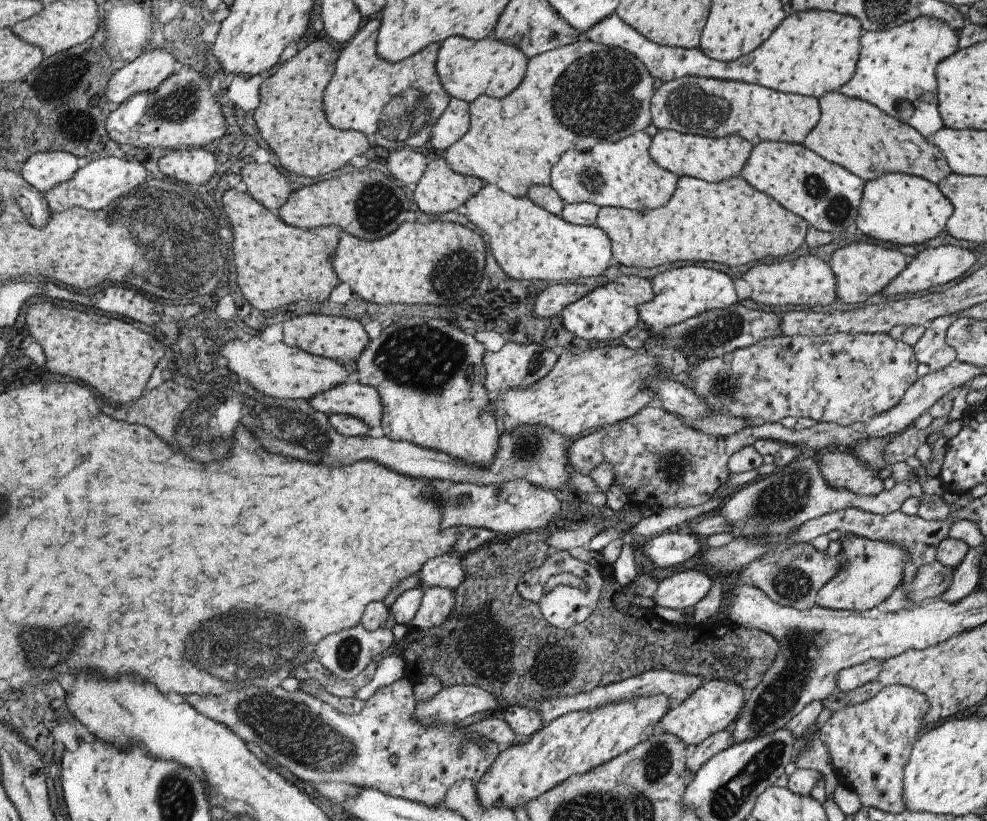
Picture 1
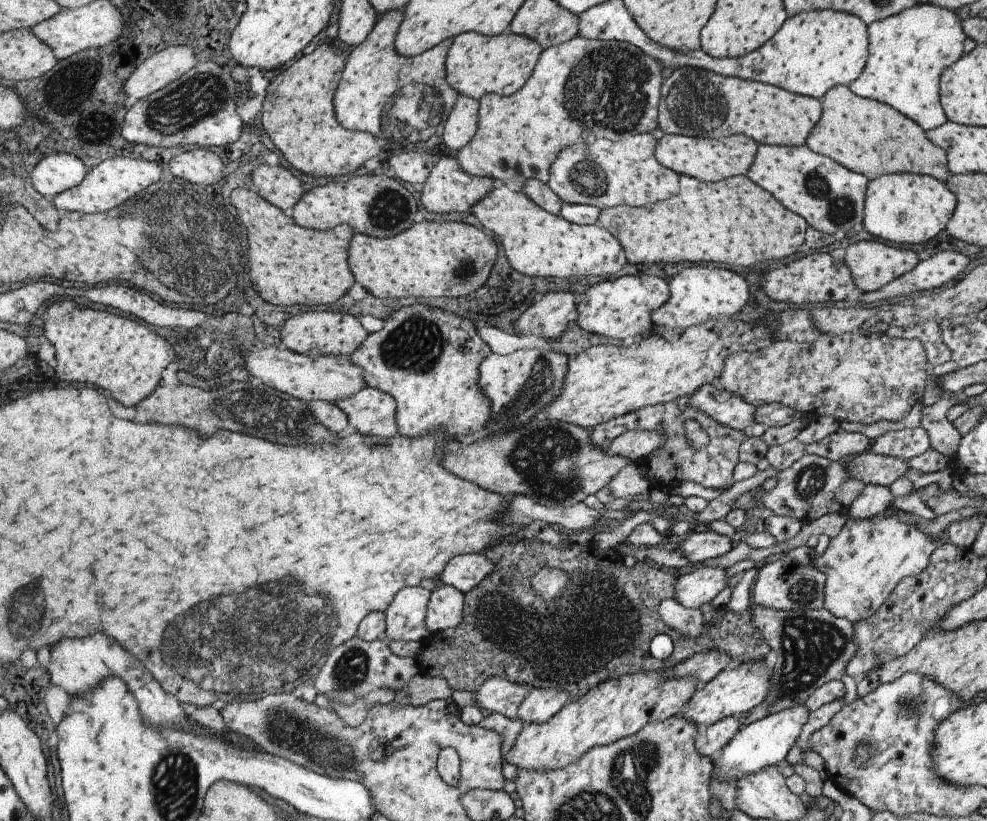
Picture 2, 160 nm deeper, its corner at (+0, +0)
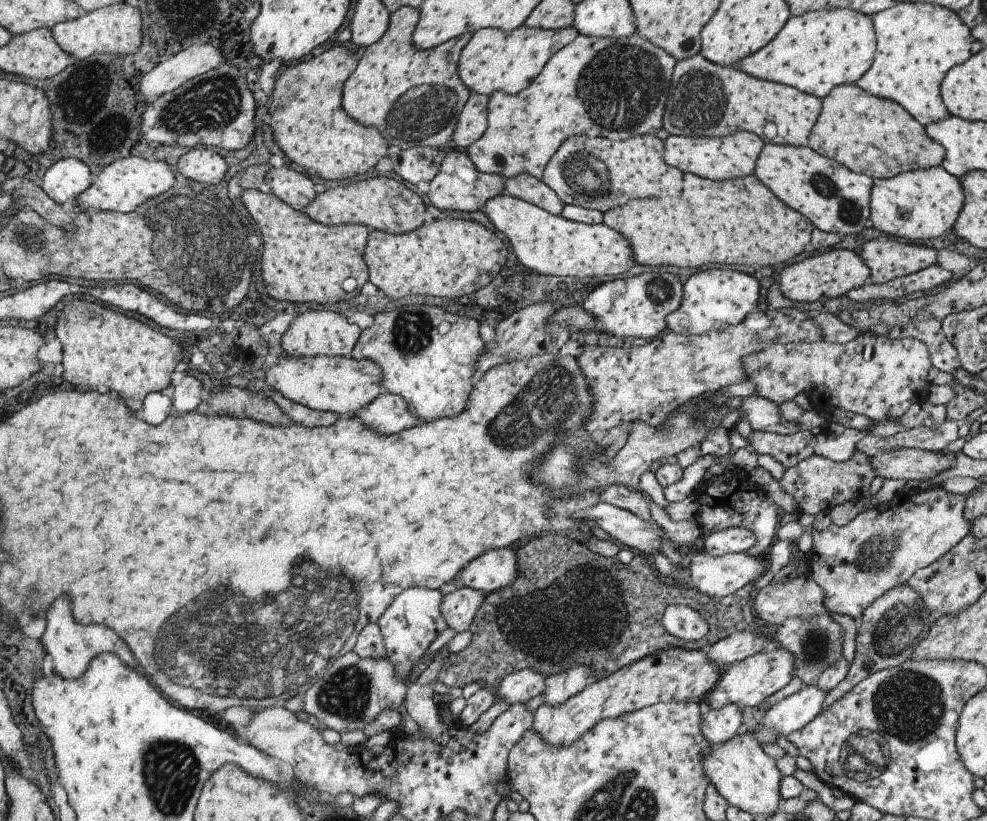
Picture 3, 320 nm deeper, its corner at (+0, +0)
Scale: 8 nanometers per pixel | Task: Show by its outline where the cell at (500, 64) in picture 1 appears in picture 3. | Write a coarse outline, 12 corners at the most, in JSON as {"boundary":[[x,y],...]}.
{"boundary":[[477,31],[460,75],[473,94],[515,94],[577,35]]}

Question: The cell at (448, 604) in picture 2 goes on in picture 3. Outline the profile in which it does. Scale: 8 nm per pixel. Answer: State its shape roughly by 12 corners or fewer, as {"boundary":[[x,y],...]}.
{"boundary":[[460,586],[444,599],[442,611],[456,632],[472,630],[488,598]]}

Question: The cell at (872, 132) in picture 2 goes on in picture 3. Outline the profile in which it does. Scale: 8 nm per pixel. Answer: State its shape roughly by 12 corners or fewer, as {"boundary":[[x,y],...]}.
{"boundary":[[853,85],[822,99],[808,147],[888,179],[944,148],[900,104]]}

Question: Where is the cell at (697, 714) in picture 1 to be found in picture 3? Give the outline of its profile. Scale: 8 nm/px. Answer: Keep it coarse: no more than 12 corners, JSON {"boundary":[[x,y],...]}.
{"boundary":[[777,647],[733,663],[711,708],[757,706],[789,684],[794,656]]}

